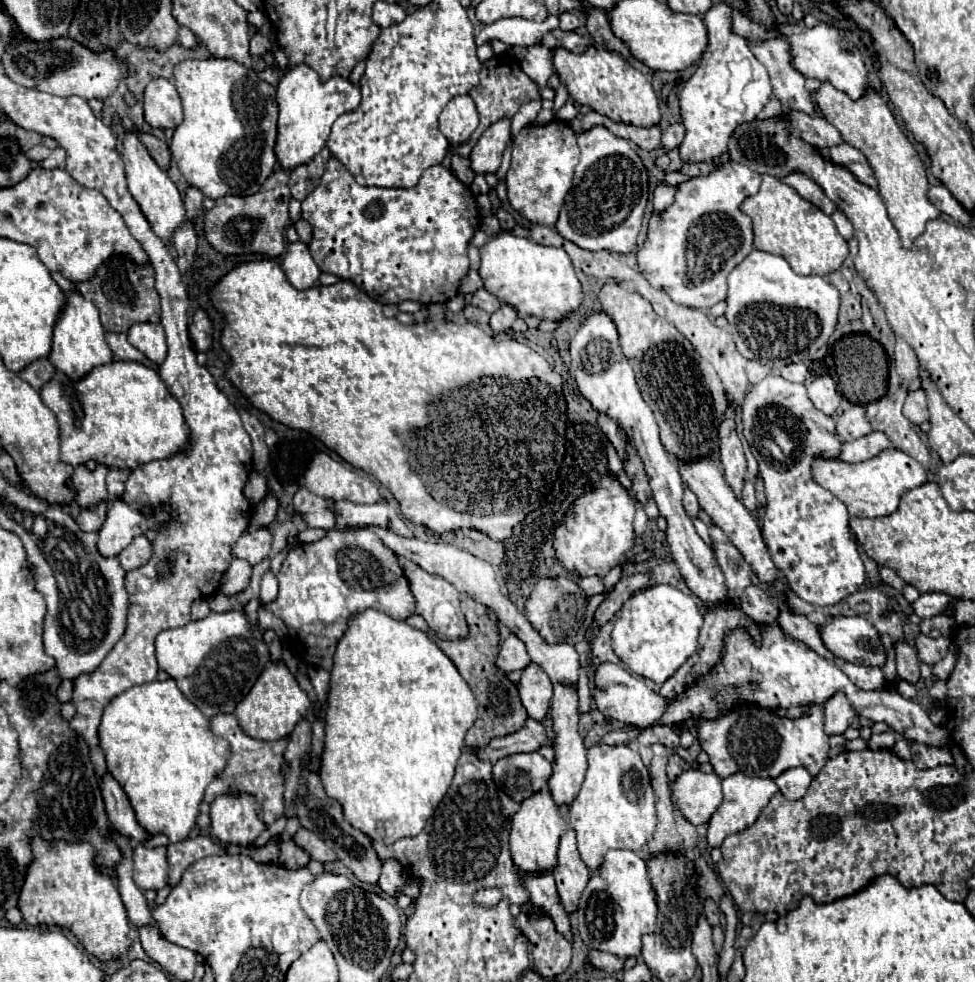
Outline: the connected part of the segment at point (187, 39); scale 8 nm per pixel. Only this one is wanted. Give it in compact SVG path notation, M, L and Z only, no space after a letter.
M179 26L179 46L183 46L183 48L197 48L199 40L189 28Z

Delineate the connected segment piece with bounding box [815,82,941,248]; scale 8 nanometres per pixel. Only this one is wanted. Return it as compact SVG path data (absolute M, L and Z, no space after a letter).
M831 82L821 84L821 88L815 92L815 102L823 118L829 120L843 134L843 140L867 156L875 172L875 178L879 182L879 194L883 196L889 218L893 226L897 228L903 246L909 248L913 240L919 234L923 234L927 220L939 218L941 212L927 198L929 180L927 180L923 162L917 150L913 148L913 144L907 140L907 136L899 128L899 124L895 122L887 102L873 88L865 90L861 98L851 100L847 94L835 90Z

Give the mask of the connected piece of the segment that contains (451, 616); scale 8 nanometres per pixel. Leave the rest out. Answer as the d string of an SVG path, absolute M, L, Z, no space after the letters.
M401 558L401 566L405 570L405 576L411 584L411 592L417 602L417 614L425 618L425 622L429 624L433 634L437 634L437 638L441 638L441 640L465 638L469 634L469 630L467 630L467 622L461 612L461 606L459 606L459 592L455 590L455 586L451 586L451 582L447 582L445 578L427 574L421 566L415 566L413 562L407 562L405 558Z

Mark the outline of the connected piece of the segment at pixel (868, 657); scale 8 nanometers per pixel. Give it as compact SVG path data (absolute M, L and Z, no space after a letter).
M829 616L827 624L819 628L821 640L829 652L845 662L883 666L885 650L879 634L863 616Z

